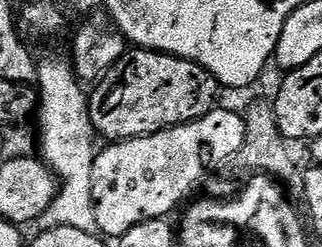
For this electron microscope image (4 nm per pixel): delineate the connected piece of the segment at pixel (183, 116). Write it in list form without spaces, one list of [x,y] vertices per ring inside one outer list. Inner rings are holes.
[[[129,48],[92,90],[87,98],[89,119],[100,137],[102,134],[103,137],[109,138],[105,140],[114,143],[126,142],[129,138],[142,138],[145,134],[154,134],[160,130],[170,130],[172,126],[182,126],[207,116],[218,105],[219,83],[215,75],[186,58],[164,54],[158,50]]]

